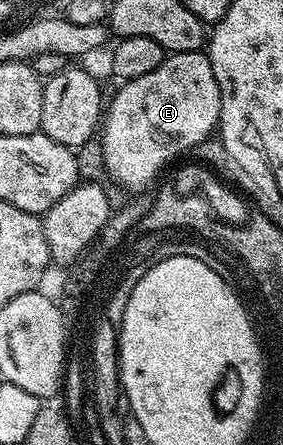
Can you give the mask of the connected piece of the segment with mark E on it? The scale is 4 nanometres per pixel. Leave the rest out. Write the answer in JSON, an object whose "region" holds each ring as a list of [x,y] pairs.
{"region":[[[206,51],[168,55],[157,70],[122,81],[118,86],[101,121],[101,164],[132,187],[144,183],[150,189],[156,183],[155,175],[174,156],[197,147],[210,132],[212,135],[218,129],[221,94]]]}

